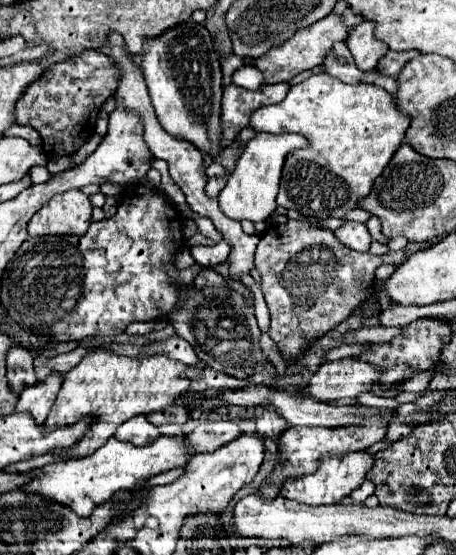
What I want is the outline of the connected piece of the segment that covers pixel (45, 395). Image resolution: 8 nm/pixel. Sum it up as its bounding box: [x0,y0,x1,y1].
[17,374,61,424]

